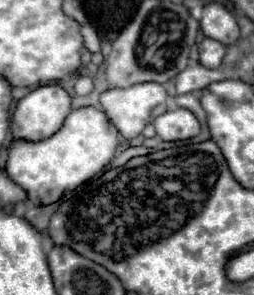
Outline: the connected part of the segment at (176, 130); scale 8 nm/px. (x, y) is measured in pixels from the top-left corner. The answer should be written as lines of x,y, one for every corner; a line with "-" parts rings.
177,108
171,112
165,112
155,118
153,122
155,132
161,140
189,140
199,134
199,120
193,112
185,108

